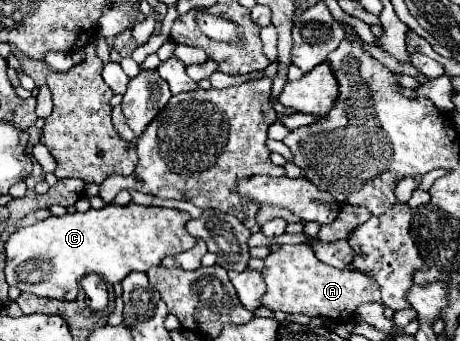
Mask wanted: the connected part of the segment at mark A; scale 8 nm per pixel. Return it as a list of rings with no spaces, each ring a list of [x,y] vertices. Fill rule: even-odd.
[[[306,243],[282,245],[278,251],[270,253],[264,261],[262,277],[268,289],[262,295],[260,305],[272,311],[306,313],[310,317],[322,315],[322,317],[330,317],[344,323],[352,319],[354,311],[362,303],[380,301],[380,289],[378,285],[374,285],[374,281],[370,281],[370,277],[362,277],[362,273],[336,269],[318,261]]]

